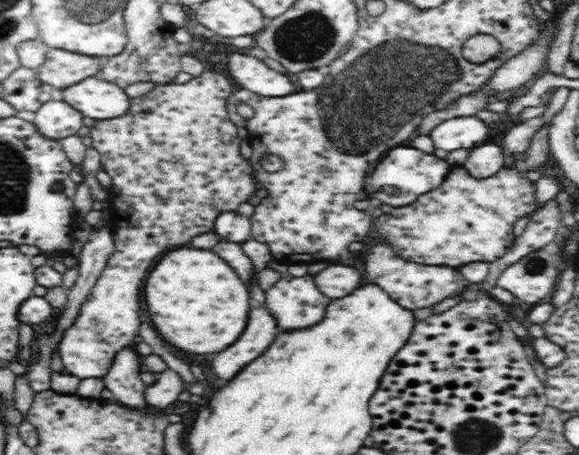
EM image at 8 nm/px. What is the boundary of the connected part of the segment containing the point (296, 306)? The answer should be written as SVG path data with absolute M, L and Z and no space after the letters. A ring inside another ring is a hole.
M309 274L281 278L275 288L267 290L267 308L275 314L279 326L287 330L317 324L329 302L331 300L315 288L313 276Z

